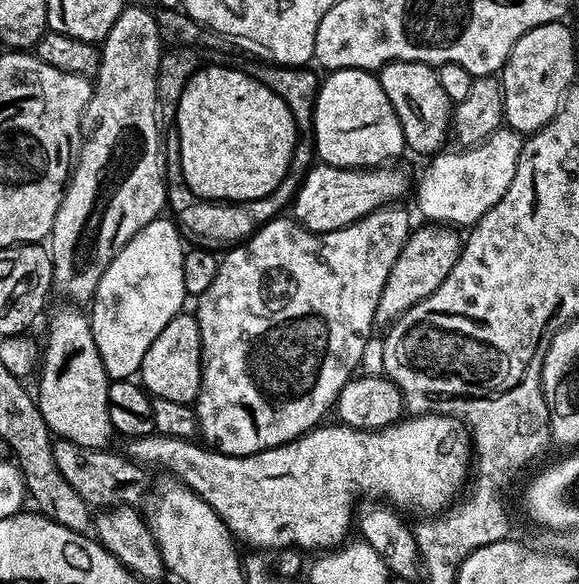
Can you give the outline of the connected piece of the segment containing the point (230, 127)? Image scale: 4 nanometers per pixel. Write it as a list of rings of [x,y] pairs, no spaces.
[[[201,66],[177,103],[174,132],[181,143],[186,185],[203,199],[249,203],[272,194],[288,175],[297,132],[285,100],[233,67]]]

